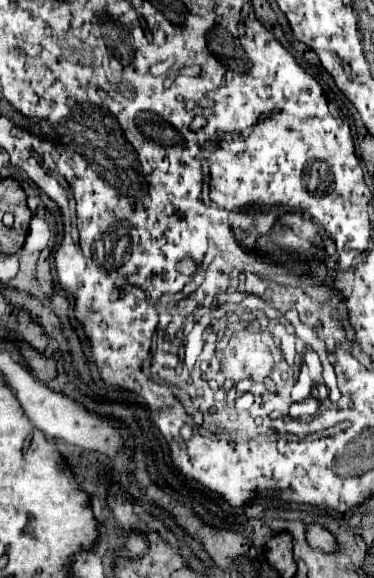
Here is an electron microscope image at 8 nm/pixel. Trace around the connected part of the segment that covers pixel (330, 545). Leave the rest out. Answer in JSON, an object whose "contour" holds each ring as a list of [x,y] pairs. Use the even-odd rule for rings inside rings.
{"contour":[[[318,524],[306,526],[306,538],[308,538],[308,544],[310,544],[312,548],[316,548],[316,550],[324,550],[324,552],[334,552],[334,550],[338,550],[334,536],[332,536],[326,528],[322,528],[322,526],[318,526]]]}

